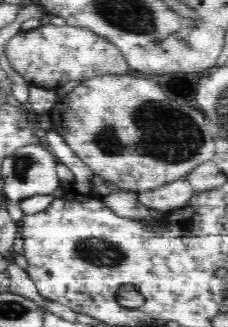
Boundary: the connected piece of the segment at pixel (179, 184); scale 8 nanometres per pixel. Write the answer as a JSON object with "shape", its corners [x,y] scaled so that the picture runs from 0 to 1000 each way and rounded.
{"shape":[[[807,544],[693,575],[623,584],[601,609],[623,630],[658,642],[693,642],[702,657],[732,661],[746,645],[811,633],[851,587],[842,566]]]}

